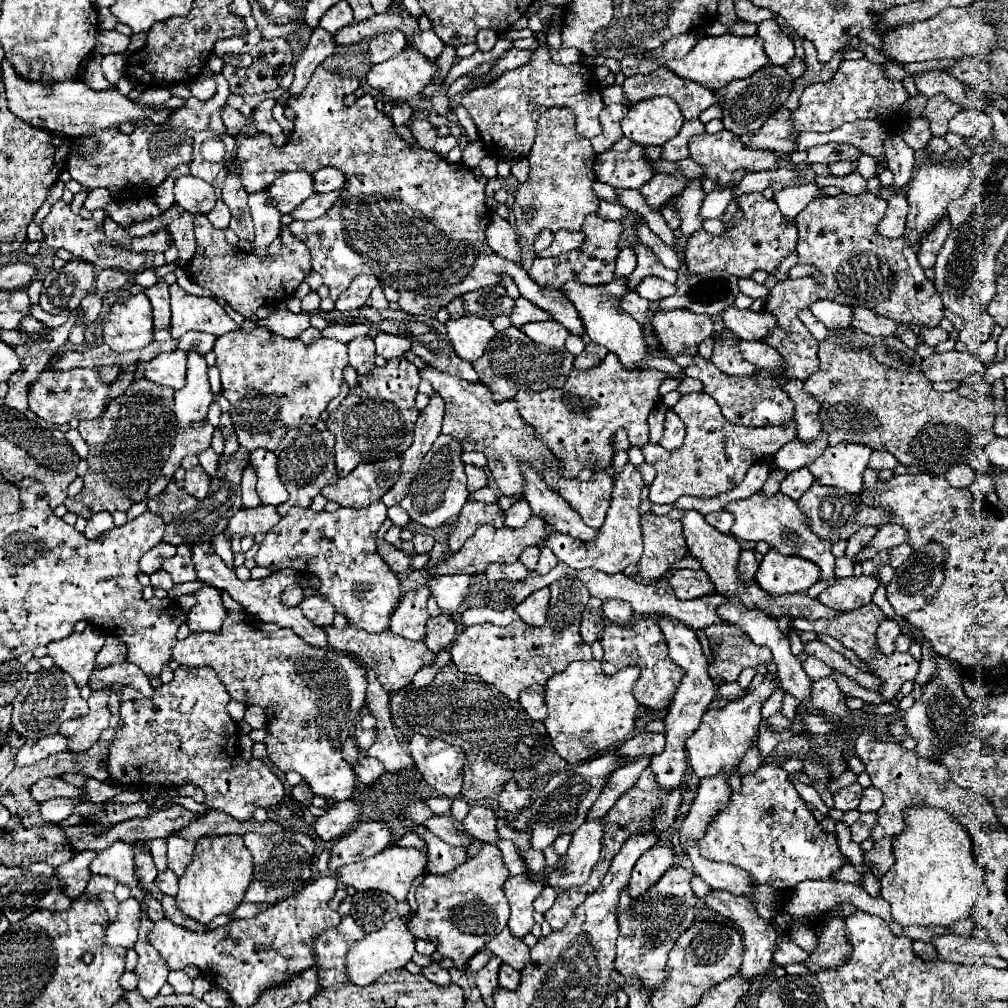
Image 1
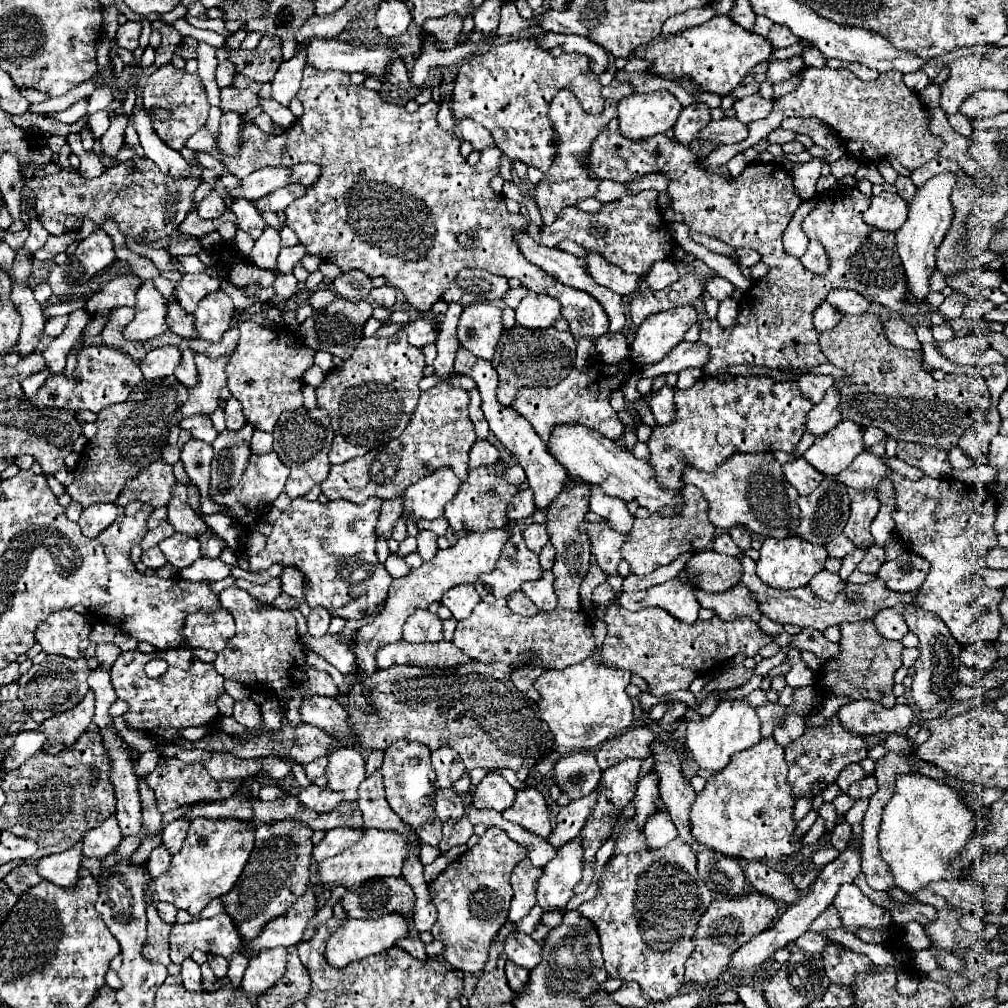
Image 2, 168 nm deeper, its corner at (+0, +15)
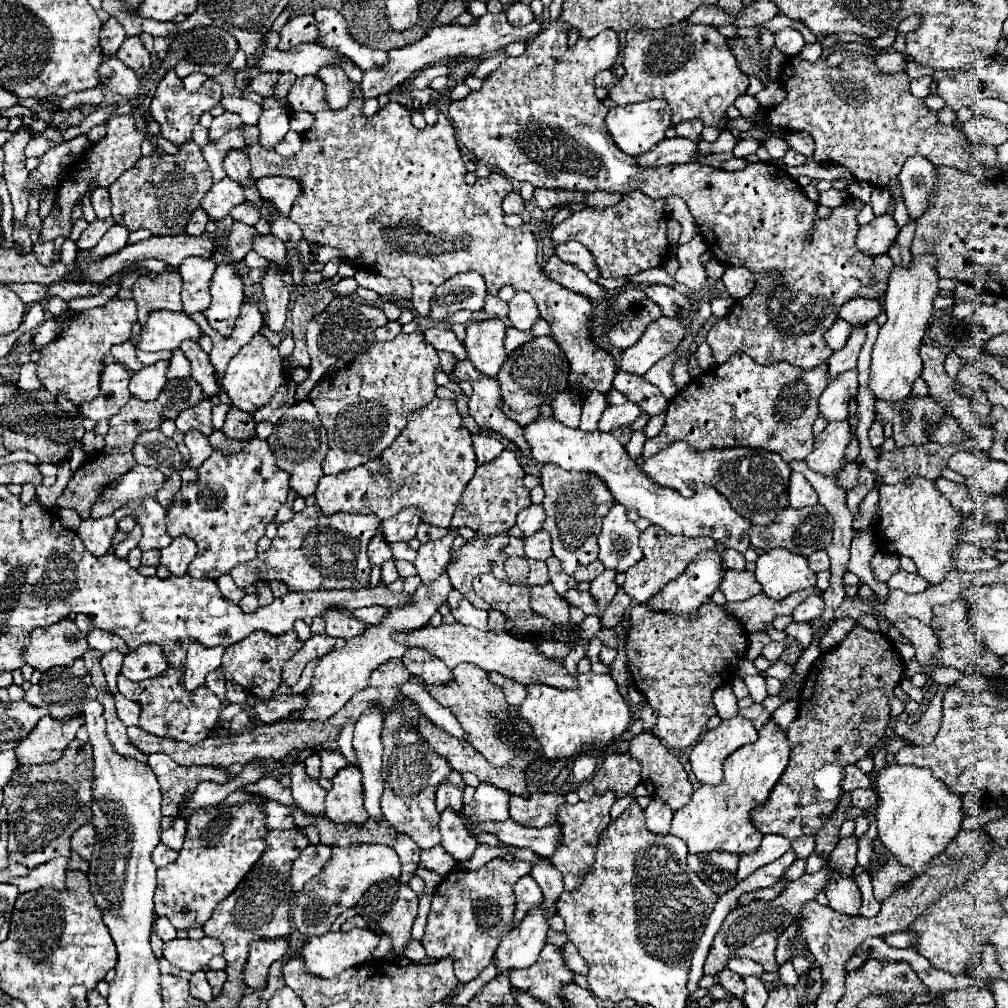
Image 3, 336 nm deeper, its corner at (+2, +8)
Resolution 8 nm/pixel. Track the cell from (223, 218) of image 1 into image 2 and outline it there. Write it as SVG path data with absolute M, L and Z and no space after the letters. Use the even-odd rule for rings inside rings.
M210 191L210 193L196 205L196 213L198 213L202 219L216 219L216 217L220 217L224 211L226 211L226 205L224 205L224 199L220 197L218 191Z

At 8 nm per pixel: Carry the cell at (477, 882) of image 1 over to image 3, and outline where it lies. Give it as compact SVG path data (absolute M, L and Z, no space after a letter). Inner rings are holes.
M494 858L486 866L470 872L470 870L452 870L438 890L434 892L432 898L432 908L428 914L428 924L426 924L426 934L422 938L422 946L426 948L428 958L442 960L442 958L452 958L454 960L454 974L456 978L466 984L474 980L492 960L498 942L506 932L512 930L512 916L514 916L514 892L512 886L514 882L528 874L530 862L520 862L520 860L504 860L504 858Z

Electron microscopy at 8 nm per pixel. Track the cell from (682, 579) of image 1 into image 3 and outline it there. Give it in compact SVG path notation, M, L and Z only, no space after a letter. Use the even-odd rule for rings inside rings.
M724 570L720 592L726 596L728 602L740 602L740 600L748 600L748 598L760 594L762 590L754 578L754 572Z

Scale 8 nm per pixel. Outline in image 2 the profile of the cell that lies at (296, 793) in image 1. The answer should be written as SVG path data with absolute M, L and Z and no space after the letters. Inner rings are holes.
M318 757L318 759L314 759L312 763L308 763L308 765L304 767L304 771L306 771L308 779L310 779L310 781L314 781L314 779L318 779L320 775L324 775L324 771L326 771L326 765L328 765L326 757Z

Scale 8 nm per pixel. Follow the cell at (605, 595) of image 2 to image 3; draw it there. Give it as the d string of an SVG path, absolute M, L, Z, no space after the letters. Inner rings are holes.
M572 588L564 594L564 600L568 600L570 604L578 606L584 614L600 614L600 608L598 608L598 600L590 594L590 592L584 592L584 590L578 590L578 588Z

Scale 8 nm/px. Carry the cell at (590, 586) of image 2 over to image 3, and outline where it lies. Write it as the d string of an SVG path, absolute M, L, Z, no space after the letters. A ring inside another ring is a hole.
M594 560L592 564L588 564L588 566L584 566L584 568L578 568L576 574L574 574L574 578L576 578L578 582L592 582L602 570L604 570L602 562L600 562L600 560Z

